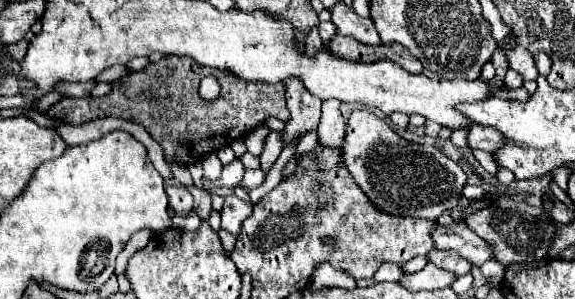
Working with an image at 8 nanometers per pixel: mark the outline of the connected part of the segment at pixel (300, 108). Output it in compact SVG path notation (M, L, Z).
M285 80L287 86L287 108L291 112L289 124L285 128L285 144L289 144L295 136L303 136L305 132L317 128L321 118L321 100L311 96L299 80Z

